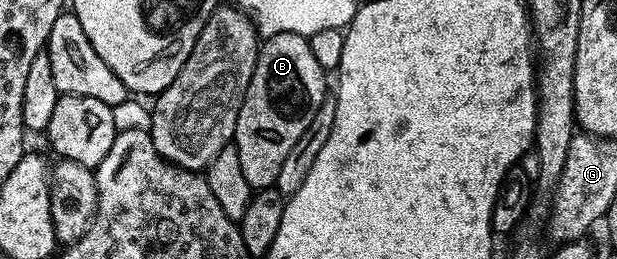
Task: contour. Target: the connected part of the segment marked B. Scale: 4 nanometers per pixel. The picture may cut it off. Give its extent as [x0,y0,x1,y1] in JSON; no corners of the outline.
[232,32,328,190]

